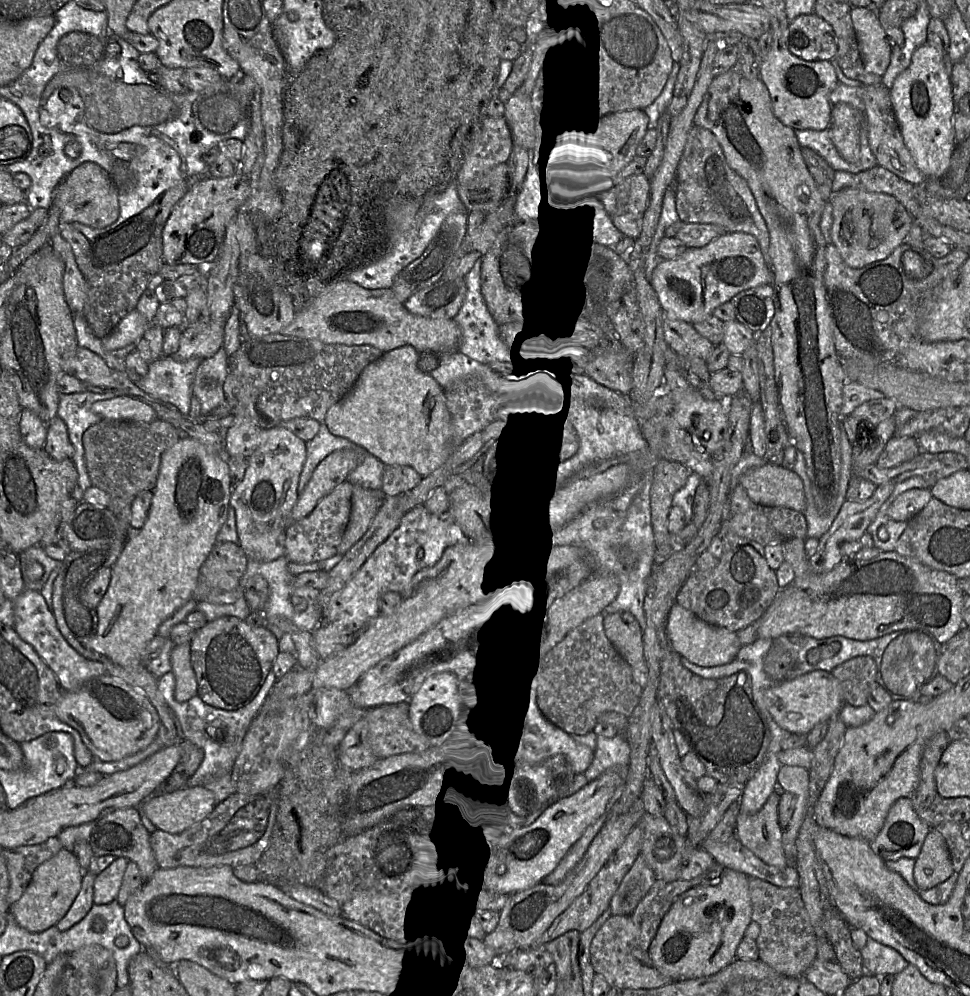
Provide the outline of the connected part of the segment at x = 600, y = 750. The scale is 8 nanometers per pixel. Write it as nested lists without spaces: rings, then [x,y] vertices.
[[[618,733],[612,738],[598,736],[594,749],[594,759],[585,770],[588,782],[596,779],[609,769],[627,768],[630,746],[625,734]]]

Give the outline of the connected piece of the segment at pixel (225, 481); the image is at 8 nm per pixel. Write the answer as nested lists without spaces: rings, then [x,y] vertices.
[[[182,437],[163,452],[147,520],[141,529],[130,533],[120,556],[111,567],[108,588],[97,606],[97,632],[91,641],[95,651],[122,667],[146,666],[143,651],[157,635],[159,626],[193,597],[199,569],[227,519],[232,490],[226,457],[210,454],[195,439]]]

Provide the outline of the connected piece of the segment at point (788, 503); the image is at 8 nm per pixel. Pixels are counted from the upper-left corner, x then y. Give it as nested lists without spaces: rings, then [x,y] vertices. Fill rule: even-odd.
[[[766,462],[739,479],[749,498],[760,505],[804,511],[806,498],[802,479],[793,470]]]

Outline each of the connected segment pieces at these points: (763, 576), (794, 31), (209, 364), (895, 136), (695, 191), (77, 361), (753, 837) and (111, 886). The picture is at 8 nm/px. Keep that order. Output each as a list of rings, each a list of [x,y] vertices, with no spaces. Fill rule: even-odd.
[[[727,534],[720,537],[723,543],[723,553],[717,565],[709,571],[693,569],[676,596],[675,603],[691,611],[700,620],[714,626],[738,632],[753,624],[763,615],[771,604],[780,587],[777,583],[775,570],[768,565],[764,546],[759,543],[740,537],[736,534]]]
[[[814,13],[798,16],[789,23],[789,51],[806,61],[831,61],[837,52],[831,25]]]
[[[224,347],[211,357],[201,361],[193,382],[193,395],[201,403],[201,417],[204,419],[214,409],[226,403],[223,385],[228,374],[229,357]]]
[[[884,85],[857,87],[865,105],[865,121],[868,126],[869,146],[877,160],[877,165],[887,168],[898,177],[914,184],[924,185],[927,178],[917,167],[910,151],[904,143],[899,123],[892,107],[890,90]]]
[[[693,125],[677,165],[675,175],[676,211],[685,223],[716,224],[728,233],[752,235],[769,264],[769,233],[747,182],[727,163],[716,137]]]
[[[78,347],[76,354],[66,363],[66,373],[73,375],[84,384],[113,389],[117,384],[117,372],[87,348]]]
[[[776,788],[758,813],[738,814],[735,835],[765,863],[784,868],[790,863],[782,845],[783,829],[778,821],[778,804],[779,788]]]
[[[116,858],[113,863],[96,875],[93,894],[94,904],[108,904],[117,900],[128,862],[129,860],[126,858]]]

